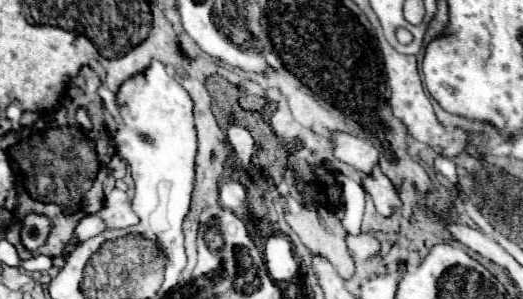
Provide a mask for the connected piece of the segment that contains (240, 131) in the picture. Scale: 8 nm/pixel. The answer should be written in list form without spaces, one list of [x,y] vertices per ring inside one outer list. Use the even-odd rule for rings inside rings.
[[[231,125],[227,129],[227,139],[229,139],[229,143],[231,143],[237,159],[243,165],[247,165],[249,159],[251,159],[251,155],[255,153],[255,141],[253,141],[251,133],[245,127],[241,127],[241,125]]]

